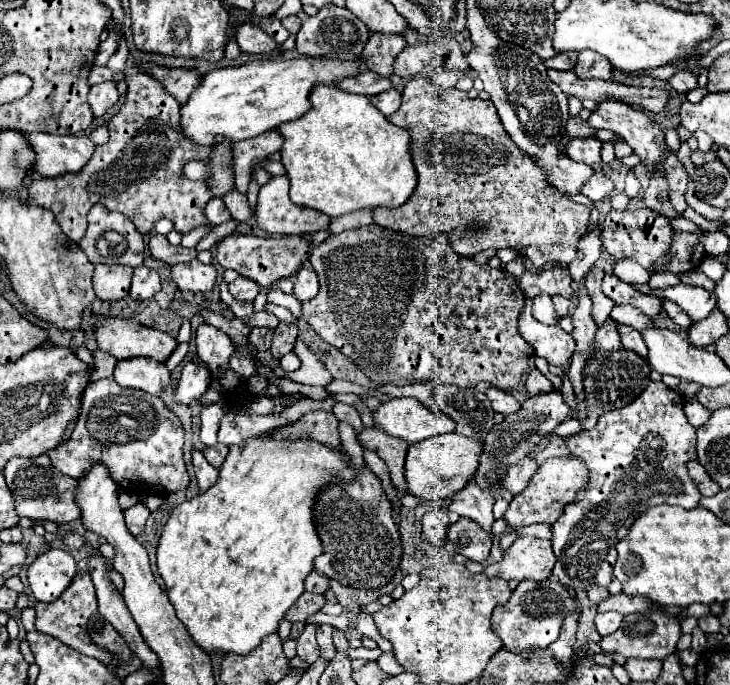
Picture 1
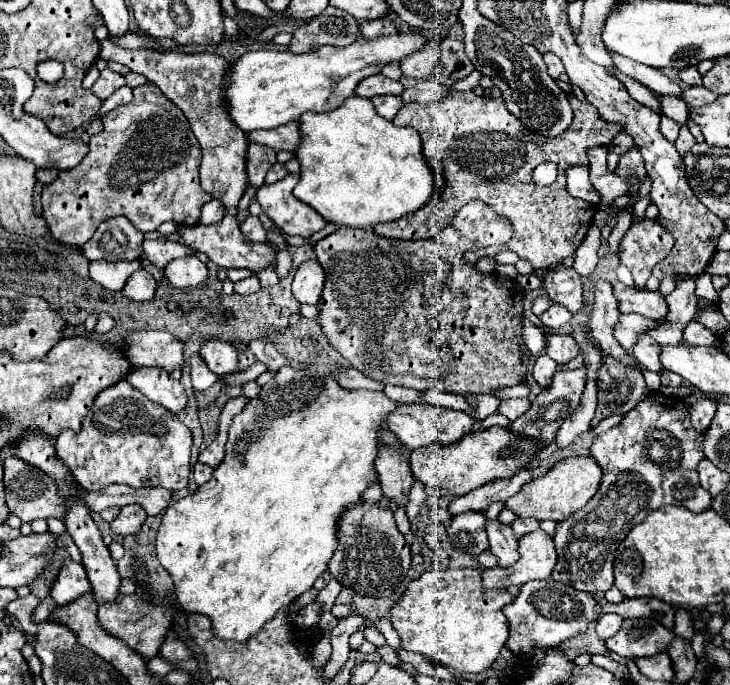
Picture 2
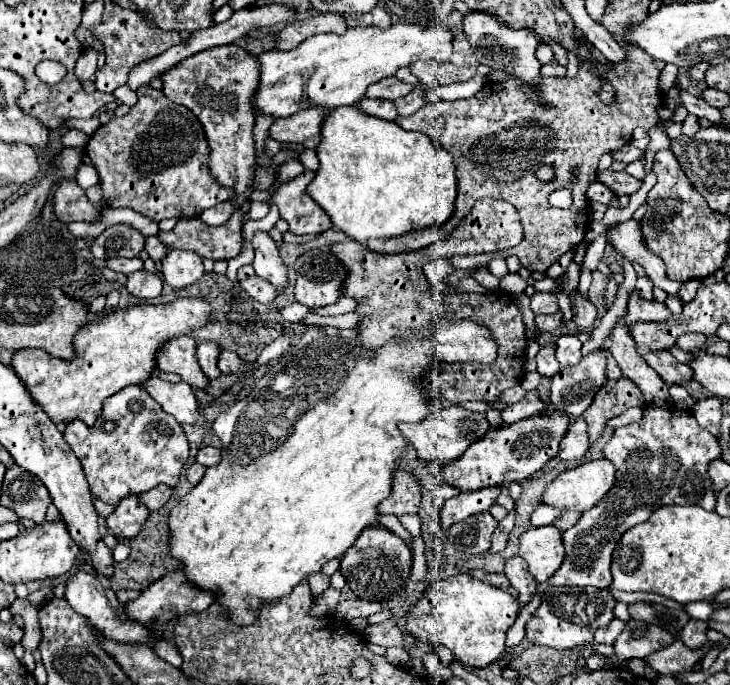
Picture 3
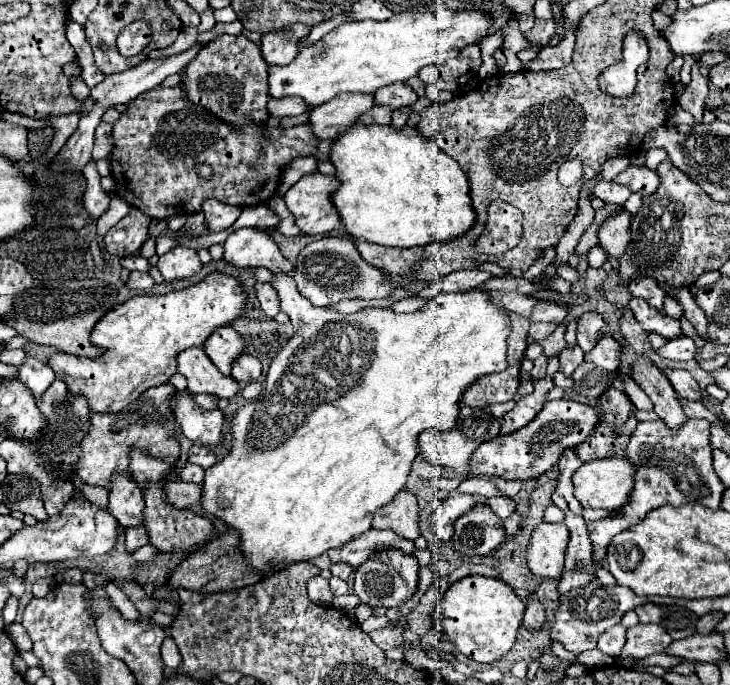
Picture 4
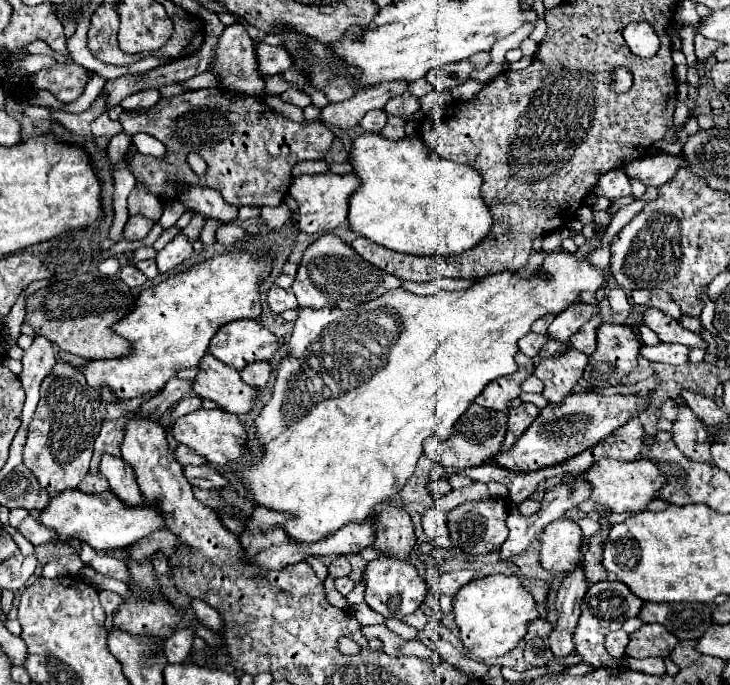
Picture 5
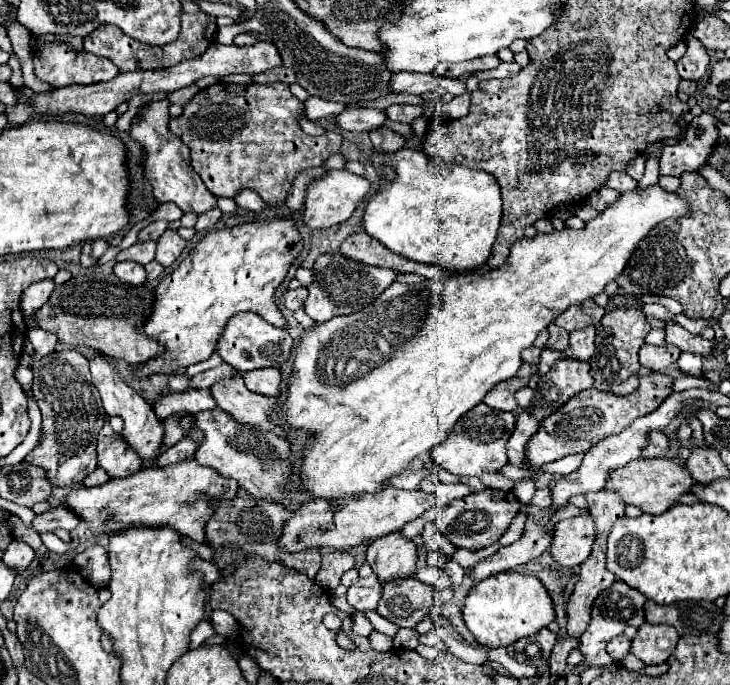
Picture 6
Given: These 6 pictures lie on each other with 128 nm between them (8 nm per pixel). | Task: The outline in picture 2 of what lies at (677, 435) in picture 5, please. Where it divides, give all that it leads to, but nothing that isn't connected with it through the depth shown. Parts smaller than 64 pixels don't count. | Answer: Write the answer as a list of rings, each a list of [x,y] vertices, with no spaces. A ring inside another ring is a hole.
[[[600,278],[594,286],[594,308],[590,312],[590,334],[594,336],[594,340],[600,344],[600,348],[606,354],[610,354],[626,364],[636,364],[636,360],[630,354],[626,354],[626,350],[612,336],[618,316],[620,316],[620,310],[618,310],[618,302],[612,294],[612,284],[608,280]]]

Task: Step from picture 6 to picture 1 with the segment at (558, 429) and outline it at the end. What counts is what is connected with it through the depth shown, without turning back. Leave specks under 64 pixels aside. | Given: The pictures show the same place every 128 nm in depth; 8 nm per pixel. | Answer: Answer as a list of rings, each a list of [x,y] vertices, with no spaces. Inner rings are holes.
[[[452,432],[452,434],[442,434],[436,438],[428,438],[424,442],[410,444],[406,454],[406,464],[404,464],[408,494],[430,502],[454,496],[458,490],[466,486],[466,480],[474,476],[480,454],[482,454],[482,436],[470,440],[466,436]]]

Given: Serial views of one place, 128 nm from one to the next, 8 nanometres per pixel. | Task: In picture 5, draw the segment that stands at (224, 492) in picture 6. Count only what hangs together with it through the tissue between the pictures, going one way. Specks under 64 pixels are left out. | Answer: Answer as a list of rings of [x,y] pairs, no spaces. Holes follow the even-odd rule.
[[[204,464],[204,466],[184,466],[184,476],[188,478],[188,482],[192,486],[198,486],[198,488],[220,490],[220,488],[224,488],[228,484],[228,478],[222,476],[210,464]],[[68,490],[60,492],[54,500],[50,500],[48,508],[40,514],[38,518],[40,524],[46,524],[46,528],[54,530],[54,542],[58,544],[68,544],[70,538],[88,544],[90,548],[98,552],[108,552],[108,550],[118,550],[126,548],[140,538],[164,530],[164,516],[158,508],[150,508],[148,504],[142,504],[138,508],[130,508],[122,504],[110,490],[102,494],[84,494],[80,490]]]

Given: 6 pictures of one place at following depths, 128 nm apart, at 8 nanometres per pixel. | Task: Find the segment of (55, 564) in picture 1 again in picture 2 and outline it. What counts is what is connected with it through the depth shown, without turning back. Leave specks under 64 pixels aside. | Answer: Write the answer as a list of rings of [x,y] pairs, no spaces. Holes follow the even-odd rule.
[[[72,558],[64,560],[60,566],[60,572],[50,588],[50,598],[58,606],[62,606],[62,604],[68,604],[74,598],[78,598],[82,594],[90,594],[90,592],[92,592],[92,588],[90,588],[82,562],[74,562]]]

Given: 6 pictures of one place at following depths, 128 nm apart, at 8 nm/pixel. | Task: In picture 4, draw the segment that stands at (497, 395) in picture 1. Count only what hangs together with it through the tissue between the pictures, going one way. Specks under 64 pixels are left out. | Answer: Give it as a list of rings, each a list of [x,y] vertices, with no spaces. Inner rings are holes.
[[[558,356],[549,358],[546,378],[544,380],[536,380],[534,392],[524,396],[524,398],[520,398],[516,402],[516,406],[502,416],[502,426],[500,426],[502,434],[510,434],[516,428],[522,428],[524,424],[528,424],[542,410],[542,406],[546,404],[546,394],[554,388],[553,375],[558,370]]]

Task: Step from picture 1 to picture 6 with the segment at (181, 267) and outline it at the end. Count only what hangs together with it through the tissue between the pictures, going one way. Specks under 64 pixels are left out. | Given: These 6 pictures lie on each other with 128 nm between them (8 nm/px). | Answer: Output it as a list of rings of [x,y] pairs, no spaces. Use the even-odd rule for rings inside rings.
[[[166,230],[166,232],[160,236],[160,240],[158,240],[156,260],[158,260],[162,266],[168,268],[168,266],[172,266],[172,264],[180,258],[184,246],[186,246],[186,240],[180,238],[180,234],[178,234],[176,230]]]

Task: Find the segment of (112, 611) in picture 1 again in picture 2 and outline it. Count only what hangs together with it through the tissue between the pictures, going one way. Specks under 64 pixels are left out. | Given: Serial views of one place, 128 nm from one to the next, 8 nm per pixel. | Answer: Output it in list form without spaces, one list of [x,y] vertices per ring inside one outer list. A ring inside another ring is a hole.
[[[76,500],[76,504],[72,502],[66,516],[66,530],[68,534],[74,538],[76,546],[80,548],[80,554],[82,554],[82,564],[86,568],[86,574],[88,574],[88,580],[92,584],[92,590],[96,592],[96,600],[100,604],[106,604],[106,602],[114,602],[118,598],[118,588],[120,588],[120,574],[116,570],[116,564],[114,560],[110,558],[110,552],[108,552],[108,546],[102,542],[102,536],[94,524],[94,520],[90,518],[90,510],[86,508],[84,502]]]

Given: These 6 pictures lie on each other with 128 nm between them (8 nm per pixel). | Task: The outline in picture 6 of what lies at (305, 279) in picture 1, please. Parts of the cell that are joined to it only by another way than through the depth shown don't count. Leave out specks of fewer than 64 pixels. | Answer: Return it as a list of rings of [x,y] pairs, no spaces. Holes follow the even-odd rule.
[[[340,252],[322,254],[314,262],[312,272],[314,272],[314,282],[308,286],[308,298],[304,302],[304,312],[316,322],[330,320],[330,316],[346,316],[346,314],[354,314],[362,310],[364,304],[376,300],[378,294],[382,294],[396,280],[394,270],[368,266],[362,262],[350,260],[342,256]]]

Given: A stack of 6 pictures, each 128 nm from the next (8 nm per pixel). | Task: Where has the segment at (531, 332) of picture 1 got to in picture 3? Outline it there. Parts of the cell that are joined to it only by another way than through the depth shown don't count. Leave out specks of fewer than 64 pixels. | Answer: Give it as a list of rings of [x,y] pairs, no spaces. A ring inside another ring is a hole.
[[[566,334],[566,336],[560,336],[556,340],[556,360],[560,362],[562,368],[566,366],[574,366],[580,362],[580,348],[582,348],[582,342],[572,336],[572,334]]]

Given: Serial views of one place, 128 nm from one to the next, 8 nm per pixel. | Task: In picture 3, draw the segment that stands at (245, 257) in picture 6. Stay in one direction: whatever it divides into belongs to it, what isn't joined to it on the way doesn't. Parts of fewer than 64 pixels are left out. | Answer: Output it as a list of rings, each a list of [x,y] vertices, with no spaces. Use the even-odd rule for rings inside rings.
[[[178,298],[166,306],[132,306],[124,312],[102,316],[80,328],[72,340],[76,352],[72,360],[50,358],[42,350],[24,348],[16,350],[12,368],[18,376],[22,376],[32,400],[40,404],[54,424],[82,420],[84,424],[92,426],[102,412],[102,402],[108,396],[130,384],[142,384],[152,376],[156,366],[156,350],[164,344],[164,340],[188,334],[194,328],[202,328],[206,326],[208,318],[210,308],[200,298]]]

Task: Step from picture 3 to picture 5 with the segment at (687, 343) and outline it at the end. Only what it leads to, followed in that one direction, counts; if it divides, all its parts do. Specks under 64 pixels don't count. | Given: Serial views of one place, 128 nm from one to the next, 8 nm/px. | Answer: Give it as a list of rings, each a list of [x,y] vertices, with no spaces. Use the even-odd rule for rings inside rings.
[[[656,344],[656,346],[642,346],[640,354],[650,362],[664,362],[664,364],[686,364],[690,348],[682,344]]]

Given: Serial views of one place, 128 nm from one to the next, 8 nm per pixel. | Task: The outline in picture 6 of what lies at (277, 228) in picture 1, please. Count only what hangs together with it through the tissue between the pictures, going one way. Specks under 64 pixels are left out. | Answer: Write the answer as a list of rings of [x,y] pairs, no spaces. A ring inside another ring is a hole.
[[[328,170],[324,174],[324,178],[316,178],[312,182],[312,186],[308,186],[308,194],[304,198],[302,222],[310,230],[330,228],[330,226],[342,224],[344,220],[348,220],[354,214],[354,210],[368,196],[368,192],[370,192],[370,182],[366,178],[356,176],[348,170]]]

